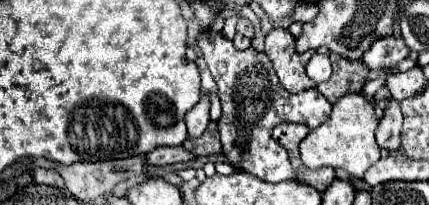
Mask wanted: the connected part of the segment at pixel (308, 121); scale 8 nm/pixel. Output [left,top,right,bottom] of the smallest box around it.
[196,31,332,181]

